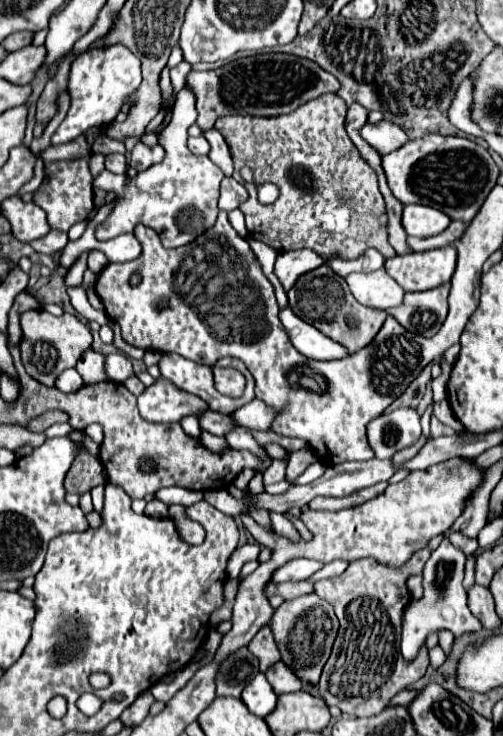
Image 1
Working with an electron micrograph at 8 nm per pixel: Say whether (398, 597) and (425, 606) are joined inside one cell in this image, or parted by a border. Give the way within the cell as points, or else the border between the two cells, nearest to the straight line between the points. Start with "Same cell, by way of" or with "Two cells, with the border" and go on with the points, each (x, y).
Two cells, with the border (412, 599), (406, 605), (403, 612), (400, 653), (403, 655), (404, 661), (410, 662), (418, 658), (419, 652), (425, 647)

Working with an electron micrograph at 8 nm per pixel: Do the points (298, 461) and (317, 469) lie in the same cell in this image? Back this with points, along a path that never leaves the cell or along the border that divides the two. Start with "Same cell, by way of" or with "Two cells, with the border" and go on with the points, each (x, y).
Two cells, with the border (292, 482), (295, 479), (300, 478), (305, 473), (305, 470), (312, 463), (318, 462)

